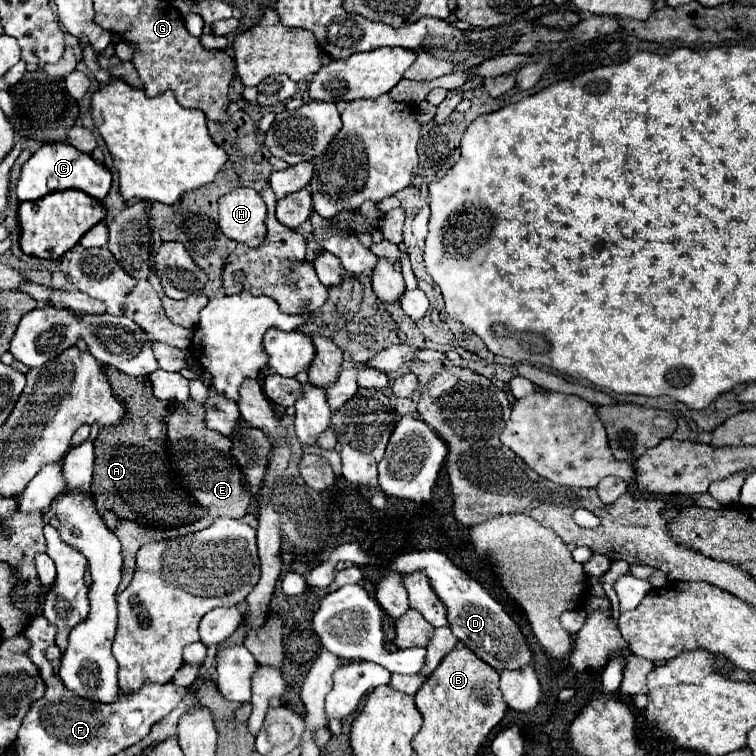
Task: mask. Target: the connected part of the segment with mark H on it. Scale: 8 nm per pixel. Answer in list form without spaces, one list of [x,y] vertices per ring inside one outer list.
[[[239,187],[219,199],[219,227],[239,243],[259,247],[265,241],[267,207],[255,189]]]

